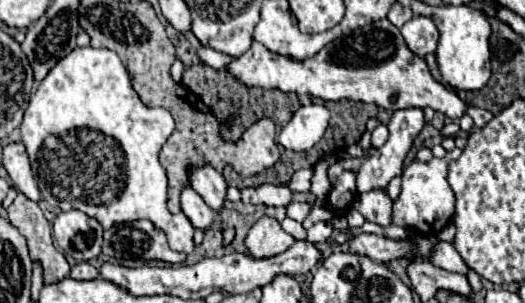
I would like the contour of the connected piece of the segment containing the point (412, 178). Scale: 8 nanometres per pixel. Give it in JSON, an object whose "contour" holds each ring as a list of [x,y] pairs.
{"contour":[[[456,137],[456,147],[446,157],[432,157],[428,163],[414,159],[402,173],[402,227],[412,227],[420,235],[436,235],[450,221],[454,213],[454,193],[446,181],[448,163],[456,159],[466,145],[466,137]]]}

